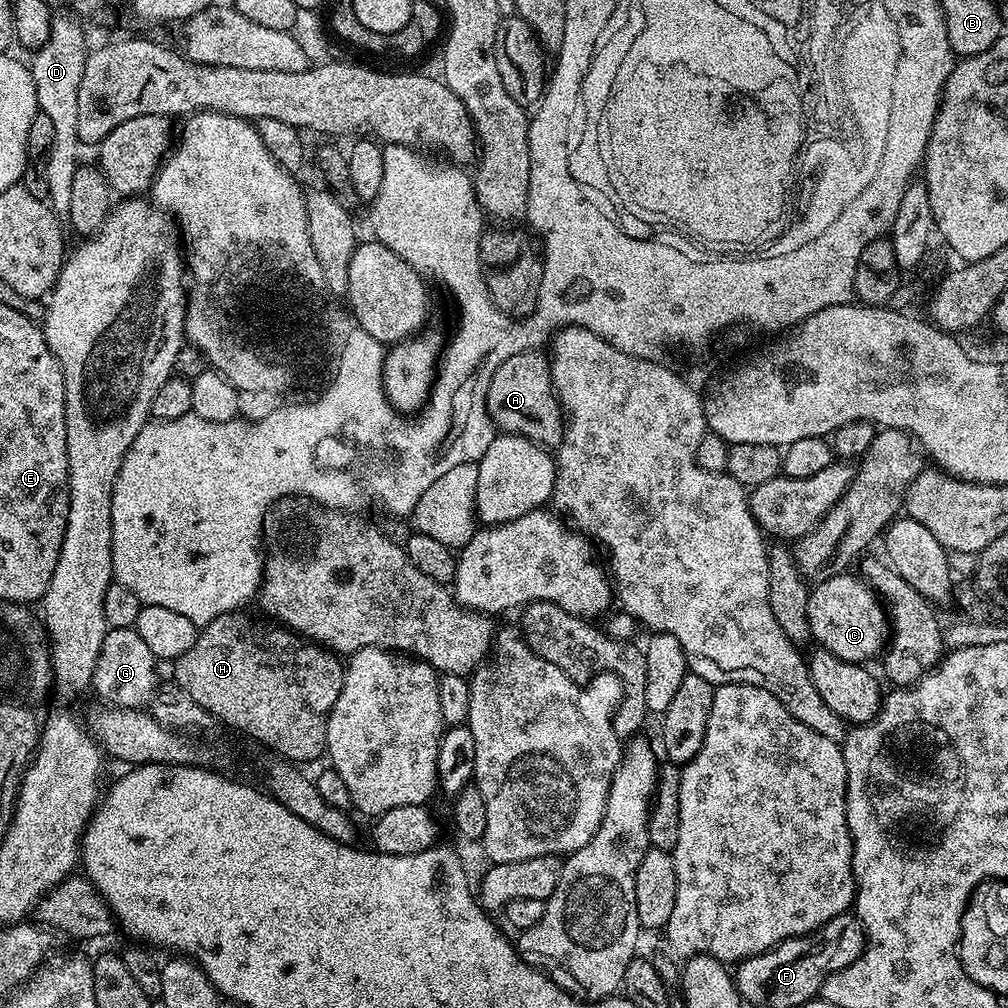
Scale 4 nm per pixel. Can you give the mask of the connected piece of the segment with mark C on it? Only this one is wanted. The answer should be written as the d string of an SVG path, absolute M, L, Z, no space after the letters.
M837 574L819 581L808 594L808 621L812 640L830 654L851 664L864 664L871 656L879 657L885 651L890 636L890 616L879 596L868 587L859 575Z

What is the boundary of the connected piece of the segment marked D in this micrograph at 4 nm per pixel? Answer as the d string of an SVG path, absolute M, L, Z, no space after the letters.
M53 15L50 38L46 38L44 45L31 53L32 60L30 59L37 109L46 114L54 126L54 142L42 165L42 171L48 191L46 203L57 214L67 213L74 174L82 164L82 145L78 138L78 85L82 82L82 70L89 54L89 49L84 48L81 21L75 15L64 15L68 16Z

